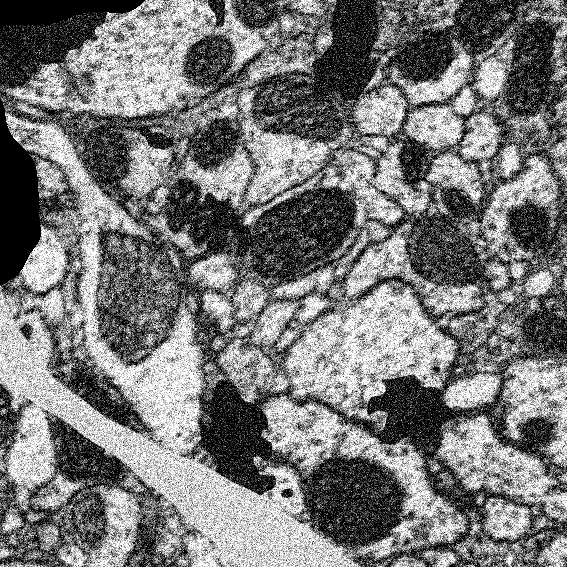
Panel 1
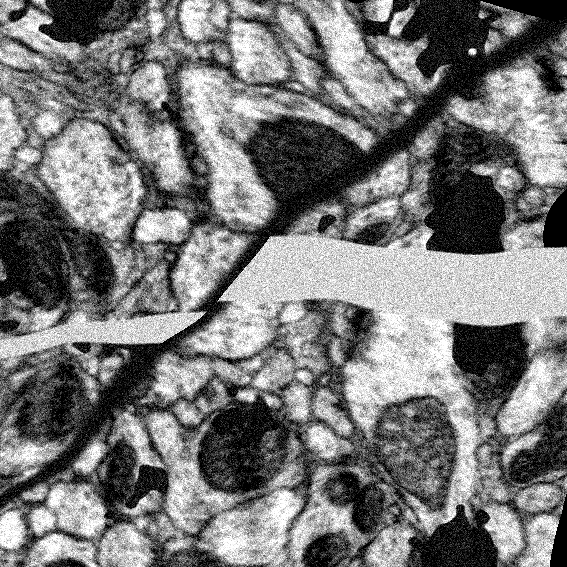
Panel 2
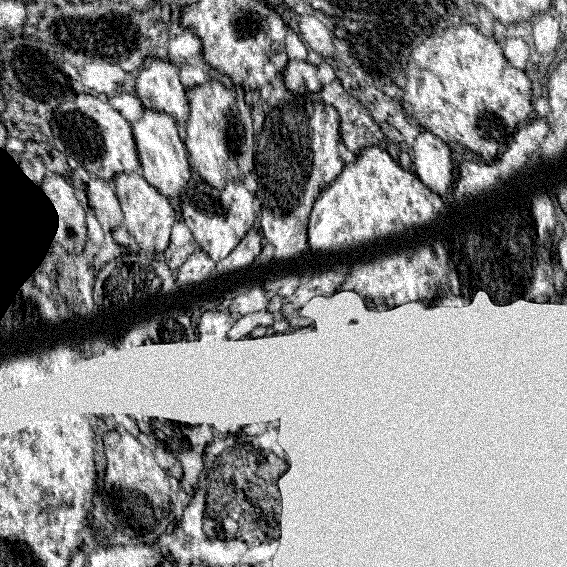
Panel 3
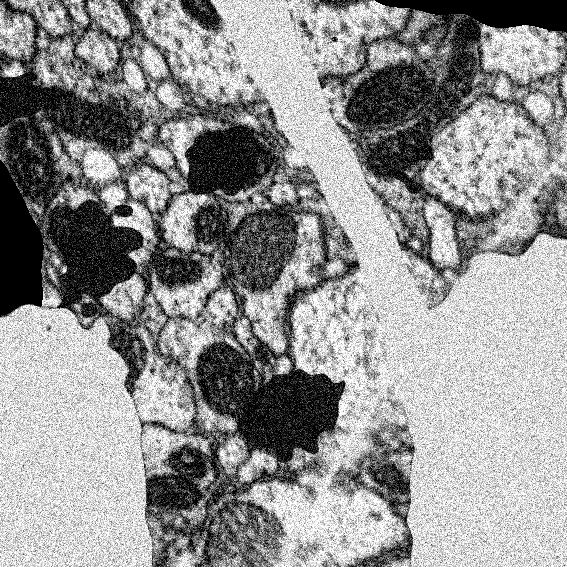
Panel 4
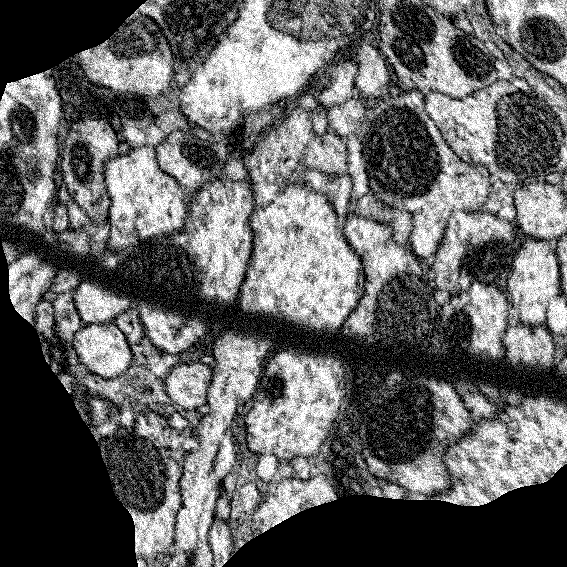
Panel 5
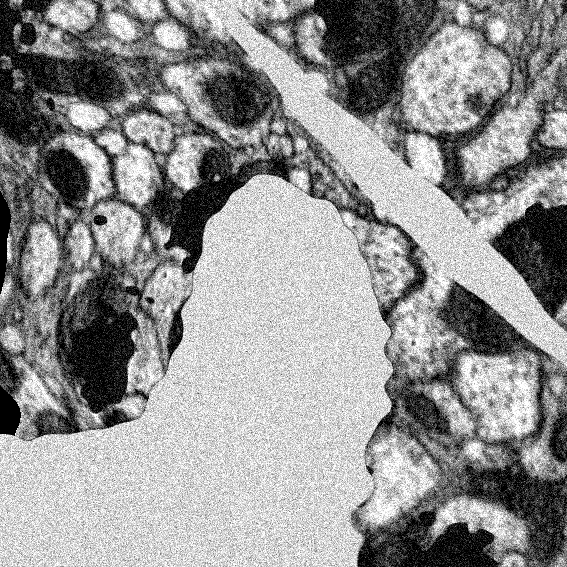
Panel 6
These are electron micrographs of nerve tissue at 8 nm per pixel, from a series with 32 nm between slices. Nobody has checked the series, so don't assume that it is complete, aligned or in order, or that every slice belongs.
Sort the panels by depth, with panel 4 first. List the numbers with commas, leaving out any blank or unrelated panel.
4, 2, 6, 5, 1, 3

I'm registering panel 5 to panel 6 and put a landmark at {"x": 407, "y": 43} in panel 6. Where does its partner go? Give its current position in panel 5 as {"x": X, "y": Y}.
{"x": 350, "y": 418}

